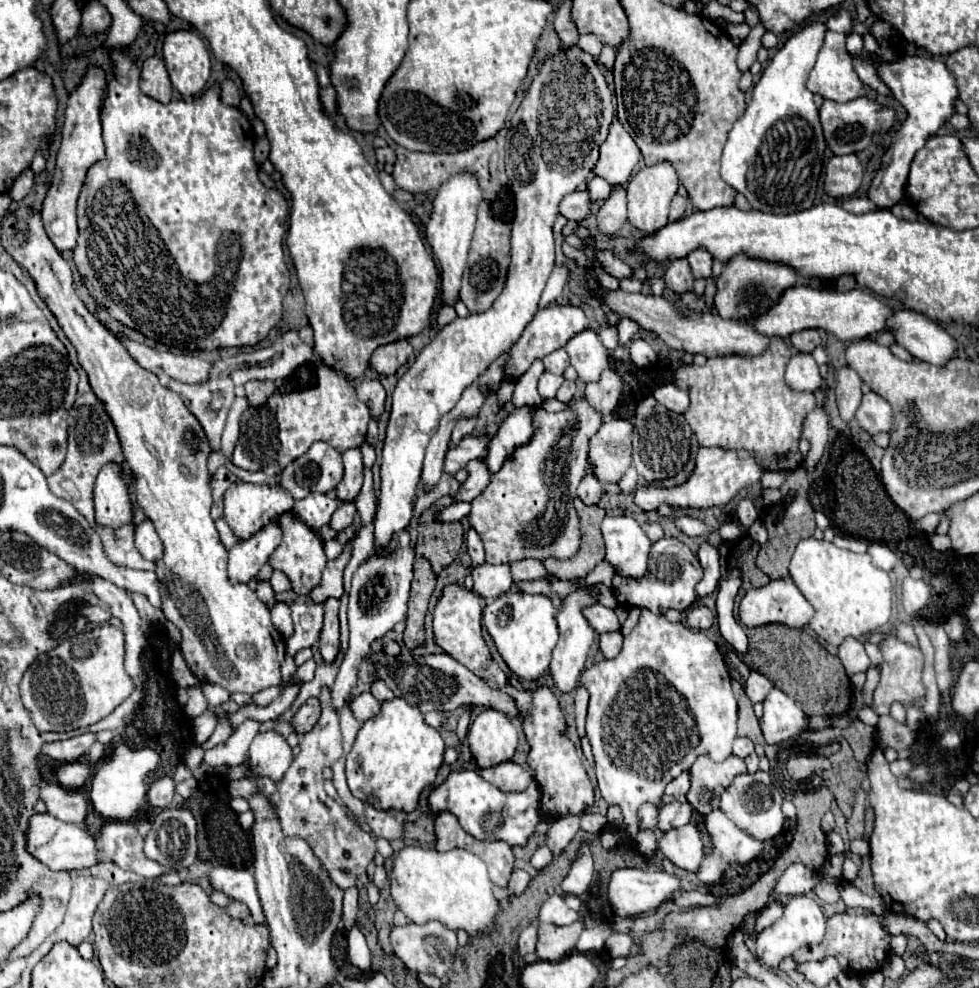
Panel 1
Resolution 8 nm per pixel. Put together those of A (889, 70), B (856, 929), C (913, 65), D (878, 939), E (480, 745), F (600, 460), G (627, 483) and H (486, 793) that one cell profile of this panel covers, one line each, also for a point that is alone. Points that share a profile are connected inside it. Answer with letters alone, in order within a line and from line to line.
A C
B D
E
F
G
H

